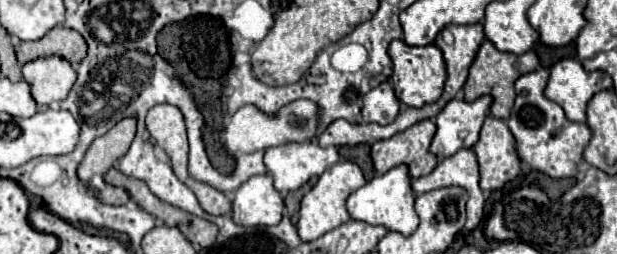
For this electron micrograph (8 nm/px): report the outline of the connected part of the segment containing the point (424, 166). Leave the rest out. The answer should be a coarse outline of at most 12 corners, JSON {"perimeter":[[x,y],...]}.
{"perimeter":[[415,123],[371,147],[375,173],[405,163],[411,179],[429,175],[435,123]]}

